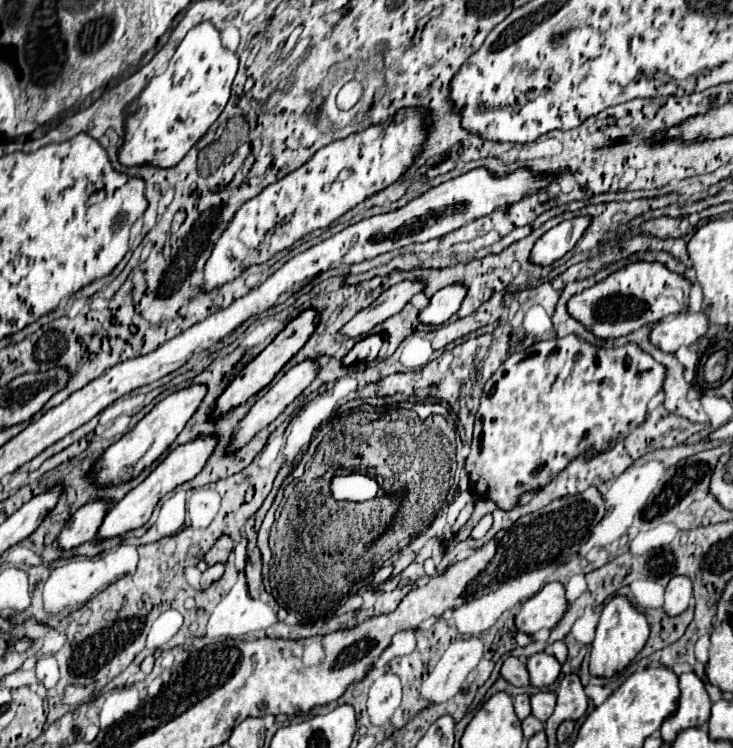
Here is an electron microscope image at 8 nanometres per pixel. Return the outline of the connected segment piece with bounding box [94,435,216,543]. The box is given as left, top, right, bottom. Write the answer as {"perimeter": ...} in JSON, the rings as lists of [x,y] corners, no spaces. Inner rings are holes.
{"perimeter":[[[210,435],[210,437],[198,437],[198,439],[194,439],[194,441],[186,443],[186,445],[176,447],[138,487],[134,487],[124,499],[120,499],[118,503],[114,503],[114,507],[108,509],[108,513],[104,515],[104,521],[100,523],[100,529],[96,531],[94,541],[96,541],[96,543],[102,543],[102,541],[106,541],[106,539],[120,537],[120,535],[124,535],[124,533],[128,533],[128,531],[132,531],[132,529],[142,527],[142,525],[150,519],[150,515],[152,515],[152,511],[154,511],[154,507],[156,507],[156,503],[158,503],[168,491],[172,491],[174,487],[178,487],[178,485],[190,481],[192,477],[196,477],[196,475],[202,471],[202,467],[206,465],[210,453],[214,451],[214,447],[216,447],[216,437],[214,437],[214,435]]]}

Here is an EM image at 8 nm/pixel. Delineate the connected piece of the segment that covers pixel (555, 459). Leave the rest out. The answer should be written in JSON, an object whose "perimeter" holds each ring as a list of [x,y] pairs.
{"perimeter":[[[566,335],[562,339],[550,339],[550,341],[540,341],[540,343],[534,343],[532,347],[524,349],[524,351],[518,351],[518,353],[512,353],[500,367],[498,371],[488,379],[488,383],[484,385],[484,393],[482,393],[482,399],[480,399],[480,407],[478,407],[478,413],[476,413],[476,419],[474,419],[474,439],[472,439],[472,445],[470,445],[470,455],[466,457],[466,463],[464,463],[464,469],[468,473],[468,479],[470,479],[470,487],[472,487],[472,493],[476,493],[476,497],[482,497],[482,499],[490,499],[496,503],[498,509],[502,511],[510,511],[514,509],[514,501],[522,495],[522,493],[528,493],[528,491],[536,491],[536,489],[542,489],[544,485],[548,485],[548,481],[552,481],[560,471],[564,471],[578,455],[592,455],[592,453],[602,453],[610,447],[612,441],[618,441],[620,437],[628,435],[630,431],[634,431],[638,425],[642,425],[648,417],[648,401],[658,395],[662,391],[662,385],[664,385],[664,379],[666,379],[666,369],[664,365],[660,365],[652,355],[648,355],[646,351],[642,351],[636,343],[626,343],[622,347],[596,347],[584,339],[580,339],[578,335]]]}

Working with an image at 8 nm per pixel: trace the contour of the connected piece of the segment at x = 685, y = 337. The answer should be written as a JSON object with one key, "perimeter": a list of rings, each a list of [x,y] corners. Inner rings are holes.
{"perimeter":[[[678,313],[676,317],[666,317],[656,323],[650,341],[662,349],[664,353],[676,353],[680,347],[690,347],[708,331],[708,315],[706,313]]]}

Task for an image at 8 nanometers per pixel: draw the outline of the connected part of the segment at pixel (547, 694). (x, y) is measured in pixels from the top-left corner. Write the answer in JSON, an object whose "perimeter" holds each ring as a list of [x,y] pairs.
{"perimeter":[[[540,691],[532,695],[532,715],[542,723],[552,715],[556,707],[556,695],[552,691]]]}

